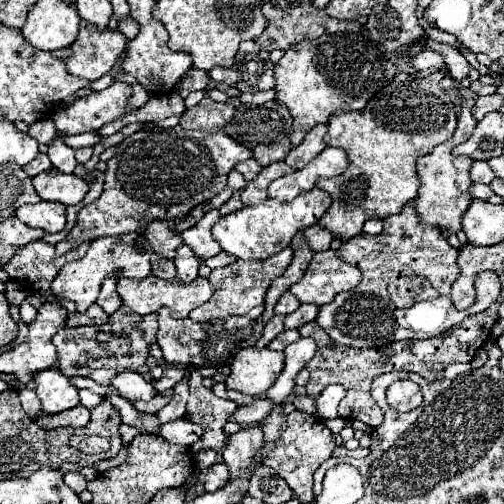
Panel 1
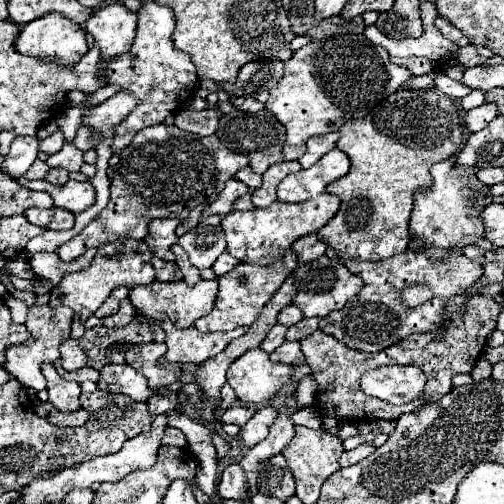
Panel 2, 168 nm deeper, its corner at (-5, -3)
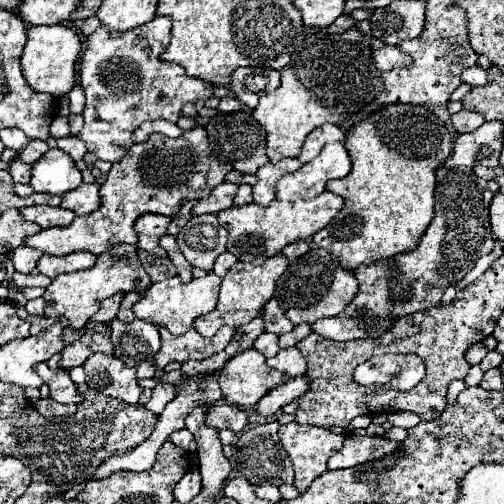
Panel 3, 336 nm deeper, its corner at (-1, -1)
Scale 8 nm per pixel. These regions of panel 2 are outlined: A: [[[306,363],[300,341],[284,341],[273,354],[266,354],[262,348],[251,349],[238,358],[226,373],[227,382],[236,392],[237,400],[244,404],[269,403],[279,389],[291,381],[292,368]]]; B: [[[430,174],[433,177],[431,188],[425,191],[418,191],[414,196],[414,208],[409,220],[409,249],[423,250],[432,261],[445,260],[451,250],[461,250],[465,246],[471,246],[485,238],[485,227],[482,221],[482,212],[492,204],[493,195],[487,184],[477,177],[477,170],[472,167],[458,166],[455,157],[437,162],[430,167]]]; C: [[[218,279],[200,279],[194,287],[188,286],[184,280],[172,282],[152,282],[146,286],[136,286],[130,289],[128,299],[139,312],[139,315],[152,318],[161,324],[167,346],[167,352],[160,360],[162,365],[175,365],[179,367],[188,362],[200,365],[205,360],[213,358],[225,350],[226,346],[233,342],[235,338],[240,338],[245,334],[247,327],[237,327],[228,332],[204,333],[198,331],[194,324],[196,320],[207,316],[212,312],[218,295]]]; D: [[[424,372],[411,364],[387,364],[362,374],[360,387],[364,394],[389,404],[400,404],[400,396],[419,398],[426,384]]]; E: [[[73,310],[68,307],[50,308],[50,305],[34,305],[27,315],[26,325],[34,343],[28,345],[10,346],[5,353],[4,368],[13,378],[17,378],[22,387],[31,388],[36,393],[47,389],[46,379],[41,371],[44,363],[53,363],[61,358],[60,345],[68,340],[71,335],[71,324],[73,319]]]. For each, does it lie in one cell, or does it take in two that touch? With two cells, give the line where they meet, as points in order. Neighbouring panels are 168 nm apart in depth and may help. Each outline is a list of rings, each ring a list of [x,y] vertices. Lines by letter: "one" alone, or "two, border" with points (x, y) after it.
A: two, border (269, 355), (272, 361), (285, 363), (291, 368)
B: one
C: two, border (160, 323), (165, 318), (168, 318), (178, 328), (193, 327)
D: one
E: one

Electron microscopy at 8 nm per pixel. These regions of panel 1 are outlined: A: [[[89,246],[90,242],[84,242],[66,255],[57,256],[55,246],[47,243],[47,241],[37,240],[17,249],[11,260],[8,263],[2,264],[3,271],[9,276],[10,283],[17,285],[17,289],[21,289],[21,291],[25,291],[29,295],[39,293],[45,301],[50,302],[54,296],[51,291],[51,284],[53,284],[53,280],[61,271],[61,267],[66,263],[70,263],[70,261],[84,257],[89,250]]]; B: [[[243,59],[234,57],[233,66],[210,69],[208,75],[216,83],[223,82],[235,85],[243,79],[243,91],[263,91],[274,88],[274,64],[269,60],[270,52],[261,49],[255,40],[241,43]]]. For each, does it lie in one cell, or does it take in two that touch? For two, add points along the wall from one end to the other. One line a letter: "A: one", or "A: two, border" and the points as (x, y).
A: one
B: one

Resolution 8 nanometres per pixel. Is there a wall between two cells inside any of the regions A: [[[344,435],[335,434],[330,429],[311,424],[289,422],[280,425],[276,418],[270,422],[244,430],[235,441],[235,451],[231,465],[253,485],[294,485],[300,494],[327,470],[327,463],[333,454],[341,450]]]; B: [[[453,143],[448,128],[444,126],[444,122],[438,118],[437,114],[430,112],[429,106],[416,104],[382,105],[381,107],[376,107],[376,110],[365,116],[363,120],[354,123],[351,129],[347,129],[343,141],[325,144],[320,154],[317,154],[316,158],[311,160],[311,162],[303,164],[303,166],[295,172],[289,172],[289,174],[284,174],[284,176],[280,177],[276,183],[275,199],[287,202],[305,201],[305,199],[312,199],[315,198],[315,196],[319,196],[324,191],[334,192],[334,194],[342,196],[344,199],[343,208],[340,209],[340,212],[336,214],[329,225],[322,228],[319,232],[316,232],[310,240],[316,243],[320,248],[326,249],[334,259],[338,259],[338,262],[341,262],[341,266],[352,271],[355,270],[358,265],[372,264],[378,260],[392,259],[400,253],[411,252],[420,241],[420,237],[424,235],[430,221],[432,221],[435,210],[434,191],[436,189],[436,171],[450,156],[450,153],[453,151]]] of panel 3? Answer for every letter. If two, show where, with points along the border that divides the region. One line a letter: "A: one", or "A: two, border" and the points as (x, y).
A: two, border (280, 425), (276, 435), (279, 444), (291, 461), (294, 472), (293, 484)
B: two, border (343, 141), (351, 168), (342, 177), (331, 179), (324, 186), (325, 190)

